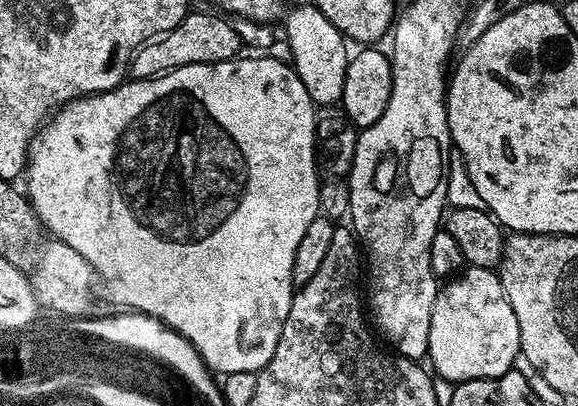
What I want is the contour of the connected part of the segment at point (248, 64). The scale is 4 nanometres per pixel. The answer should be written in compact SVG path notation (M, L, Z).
M236 56L228 62L214 62L213 64L189 64L176 70L171 70L168 74L162 74L156 78L131 78L125 80L117 88L106 90L104 94L88 94L85 98L74 98L72 102L66 102L60 106L49 121L39 127L38 134L31 139L30 147L27 151L27 169L25 179L27 178L27 190L25 197L30 202L31 207L35 209L35 215L39 217L40 223L52 230L54 237L60 242L69 244L69 248L77 248L81 256L91 266L92 271L103 281L103 286L107 289L107 294L116 302L116 307L126 308L131 312L147 314L159 322L170 326L172 330L182 336L185 340L191 342L193 348L203 358L207 369L216 375L222 376L229 372L258 372L266 368L273 352L277 348L277 340L281 336L281 328L285 324L285 316L289 316L291 307L291 296L293 287L291 284L291 273L293 272L293 256L297 256L297 244L301 244L301 236L305 236L305 228L319 214L319 184L320 175L315 175L315 162L317 166L317 143L315 141L315 111L317 109L314 102L311 101L309 92L305 84L297 76L294 65L282 62L279 58L243 58Z

